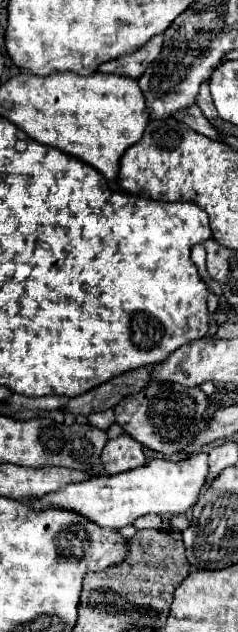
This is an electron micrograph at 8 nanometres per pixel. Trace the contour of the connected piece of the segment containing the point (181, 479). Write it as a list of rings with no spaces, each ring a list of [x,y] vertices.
[[[197,453],[183,461],[167,461],[167,459],[151,459],[143,467],[137,467],[133,471],[117,473],[117,475],[99,475],[89,481],[67,485],[55,493],[49,493],[37,501],[33,501],[35,509],[41,507],[61,507],[75,513],[81,513],[83,517],[95,521],[101,527],[113,527],[121,529],[125,525],[135,523],[137,517],[147,513],[157,515],[183,515],[187,513],[199,499],[201,489],[207,483],[207,455]]]

